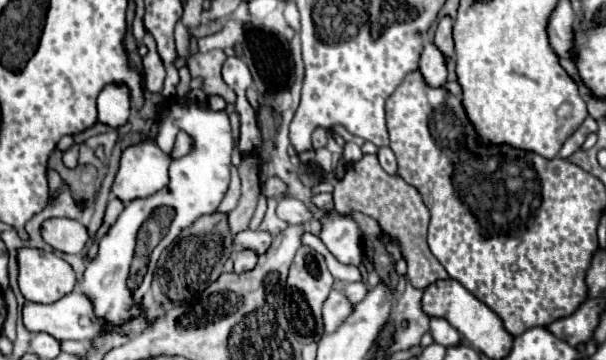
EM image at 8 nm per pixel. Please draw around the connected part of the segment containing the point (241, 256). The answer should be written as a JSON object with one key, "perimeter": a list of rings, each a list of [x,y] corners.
{"perimeter":[[[239,250],[235,254],[235,266],[233,266],[233,272],[241,274],[241,272],[247,272],[247,270],[253,270],[253,266],[257,264],[257,254],[253,250]]]}

